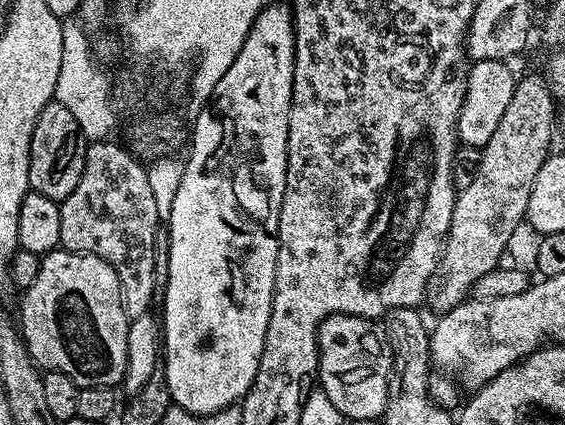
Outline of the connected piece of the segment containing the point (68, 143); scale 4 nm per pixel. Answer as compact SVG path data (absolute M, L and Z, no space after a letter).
M55 99L39 111L39 119L35 123L35 131L31 135L31 151L29 152L29 187L39 195L47 195L47 199L62 202L79 187L79 179L83 175L85 162L85 146L87 142L79 131L79 123L71 116L71 111L63 107Z

